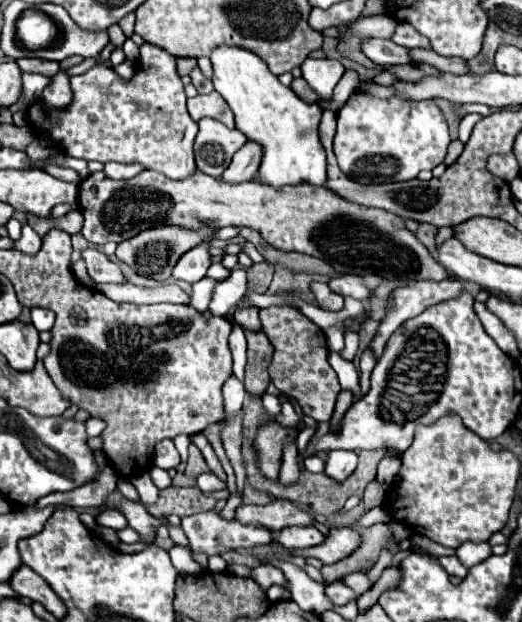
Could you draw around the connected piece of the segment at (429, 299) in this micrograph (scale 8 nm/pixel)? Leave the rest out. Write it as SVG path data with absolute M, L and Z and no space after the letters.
M447 277L443 281L415 281L411 285L395 289L395 307L393 311L387 313L385 321L379 327L377 337L373 337L371 347L375 351L375 357L381 355L389 335L405 321L411 319L413 315L419 315L425 311L425 307L433 303L441 303L445 299L459 297L463 291L463 283L457 277Z

